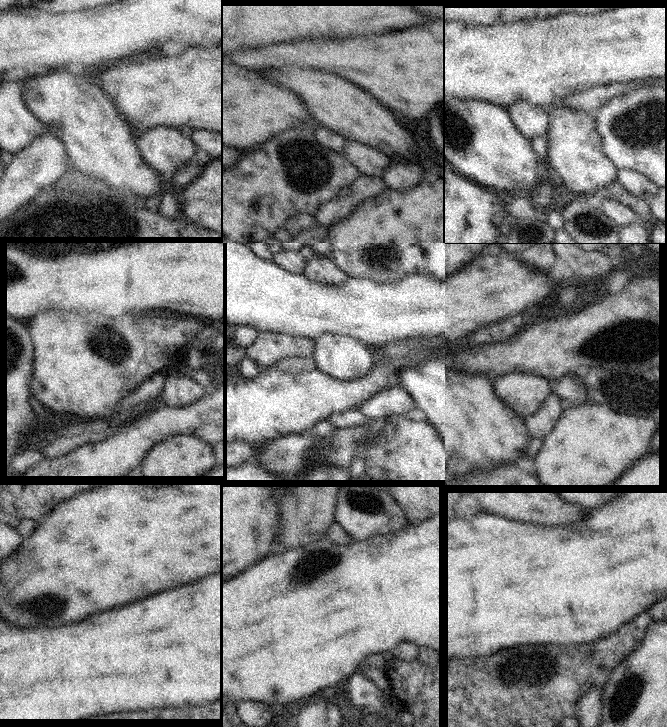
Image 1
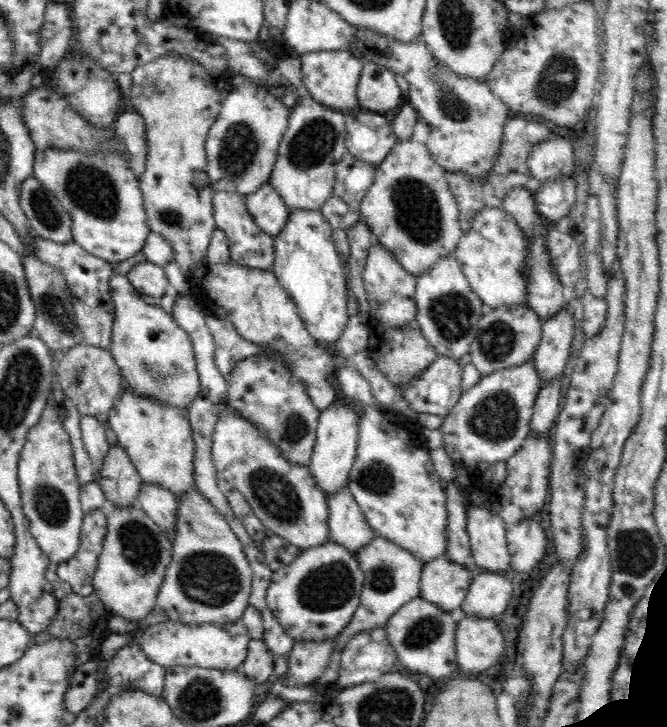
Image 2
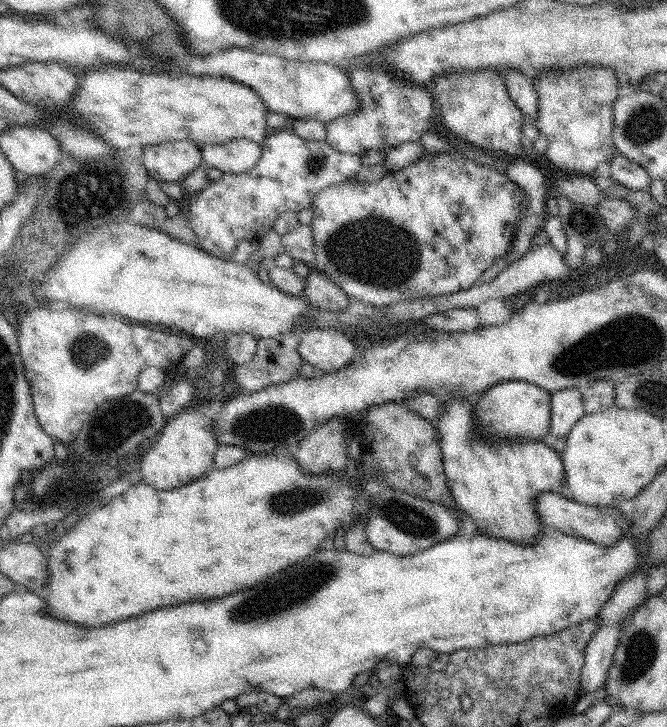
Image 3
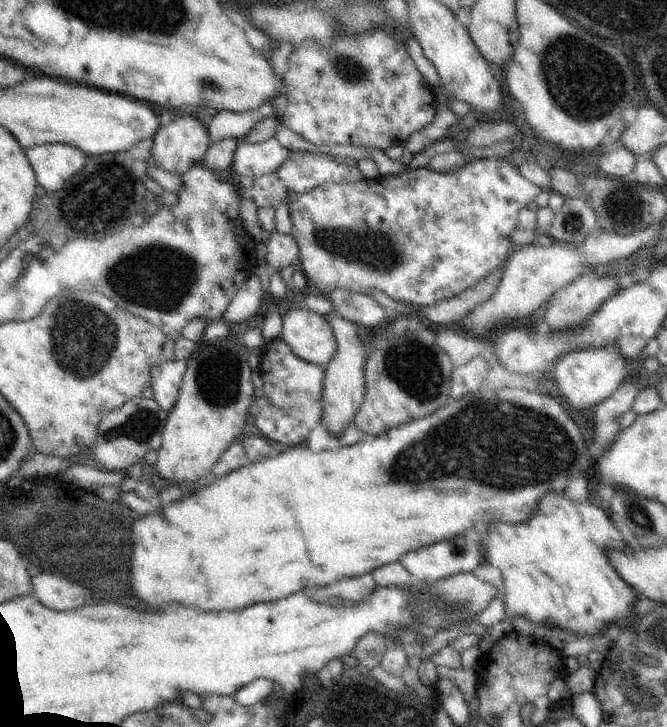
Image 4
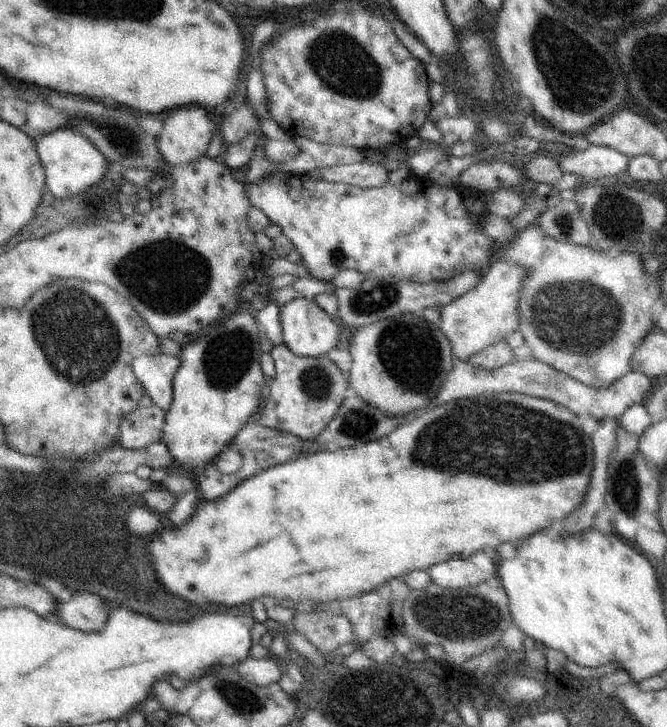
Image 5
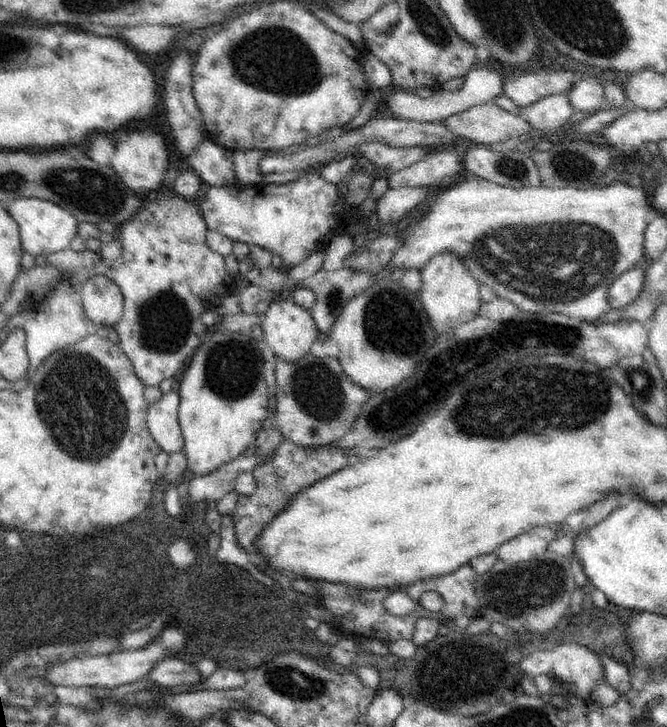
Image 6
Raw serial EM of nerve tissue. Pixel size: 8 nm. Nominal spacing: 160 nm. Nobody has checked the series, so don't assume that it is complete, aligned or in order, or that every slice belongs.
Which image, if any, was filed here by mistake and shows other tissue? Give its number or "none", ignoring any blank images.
2

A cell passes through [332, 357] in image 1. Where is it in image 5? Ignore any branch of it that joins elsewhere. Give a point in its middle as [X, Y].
[307, 331]

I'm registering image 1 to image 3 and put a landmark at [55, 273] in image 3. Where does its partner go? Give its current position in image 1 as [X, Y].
[61, 263]

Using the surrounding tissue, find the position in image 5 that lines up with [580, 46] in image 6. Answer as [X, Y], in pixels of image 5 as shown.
[643, 98]

